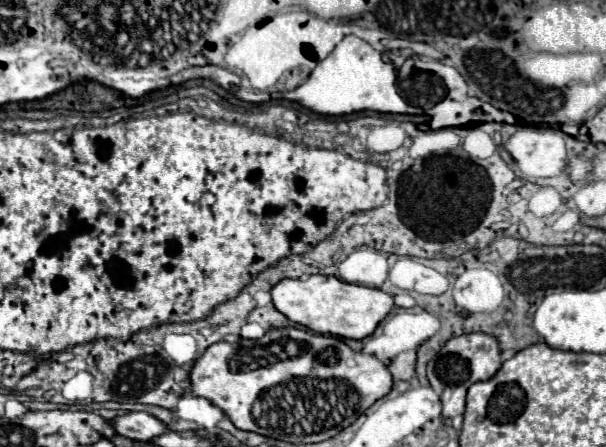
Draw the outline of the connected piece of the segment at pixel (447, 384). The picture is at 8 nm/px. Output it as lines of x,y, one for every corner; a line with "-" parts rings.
470,333
470,335
452,337
440,349
438,359
434,357
432,361
428,361
428,381
442,401
442,417
462,415
468,387
476,381
490,379
500,369
500,365
502,365
500,347
494,337
484,335
484,333

